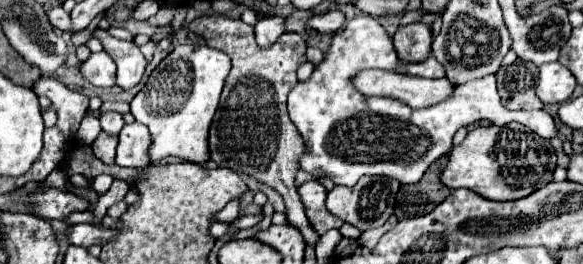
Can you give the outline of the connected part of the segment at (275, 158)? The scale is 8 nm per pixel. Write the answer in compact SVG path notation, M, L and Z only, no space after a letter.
M199 16L187 28L189 32L201 36L207 46L217 48L231 58L231 72L209 134L211 160L221 168L249 174L259 182L273 186L285 200L287 222L301 230L307 244L315 246L319 234L309 226L301 198L293 184L299 170L297 160L303 154L303 138L287 114L287 94L297 84L295 70L307 60L305 40L297 32L285 32L269 48L259 48L249 24L241 18L225 16Z

